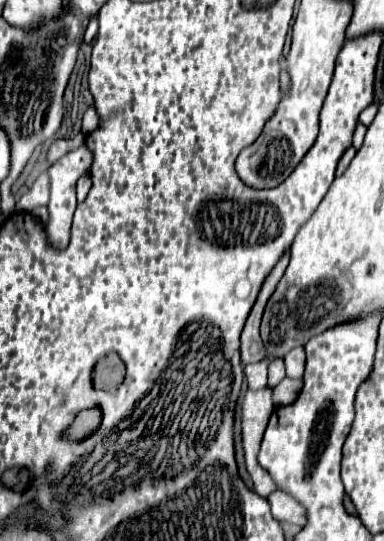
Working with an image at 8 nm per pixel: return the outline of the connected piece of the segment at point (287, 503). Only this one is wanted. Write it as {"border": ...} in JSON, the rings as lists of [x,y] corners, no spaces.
{"border":[[[282,491],[274,493],[274,497],[268,497],[268,503],[272,507],[272,515],[274,519],[278,521],[288,521],[288,523],[294,523],[294,525],[306,525],[306,511],[296,505],[294,497],[290,495],[284,495]]]}

